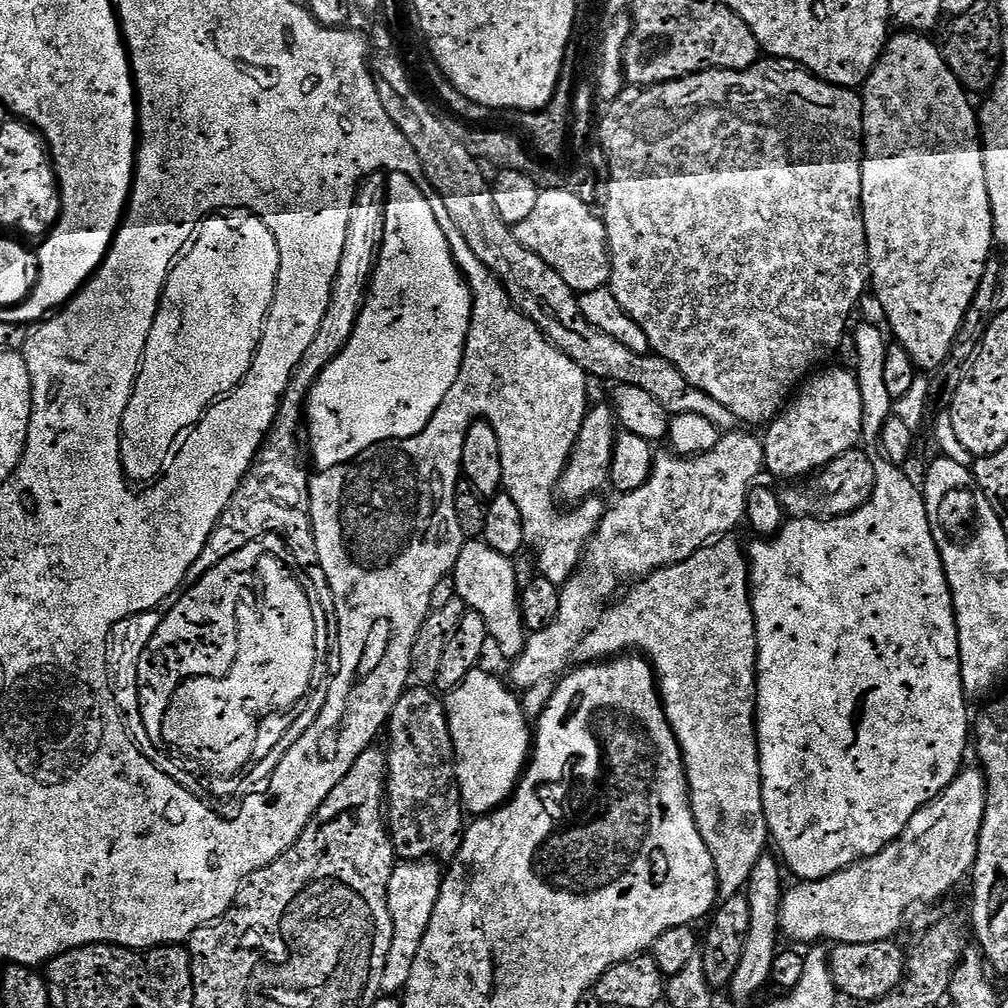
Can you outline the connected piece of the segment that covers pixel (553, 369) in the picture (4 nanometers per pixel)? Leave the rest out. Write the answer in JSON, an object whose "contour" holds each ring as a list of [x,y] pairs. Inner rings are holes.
{"contour":[[[472,248],[468,251],[467,263],[462,267],[462,275],[471,292],[471,318],[468,320],[467,334],[464,336],[464,348],[460,353],[458,377],[451,384],[444,399],[440,400],[438,412],[440,420],[449,419],[454,426],[456,440],[447,439],[438,462],[448,473],[449,481],[458,484],[465,436],[477,420],[485,420],[494,430],[495,438],[498,440],[499,463],[504,461],[504,450],[510,450],[508,448],[510,436],[512,436],[512,442],[516,440],[516,446],[520,446],[518,442],[526,442],[524,444],[526,448],[516,448],[516,450],[536,450],[536,466],[540,464],[542,469],[542,472],[536,472],[536,476],[542,476],[542,478],[534,480],[538,486],[536,488],[538,496],[555,497],[561,475],[568,465],[569,455],[573,450],[574,442],[577,441],[578,430],[581,429],[590,402],[588,401],[589,377],[574,360],[568,358],[544,335],[529,316],[522,314],[513,306],[500,280],[484,263],[479,262]]]}

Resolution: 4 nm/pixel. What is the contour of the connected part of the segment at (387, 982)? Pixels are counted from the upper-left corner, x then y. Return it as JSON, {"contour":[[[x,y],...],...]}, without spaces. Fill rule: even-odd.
{"contour":[[[435,859],[405,860],[397,863],[389,871],[388,876],[388,912],[392,915],[392,945],[388,948],[388,957],[384,960],[384,969],[380,972],[381,993],[399,993],[410,978],[410,970],[414,966],[414,958],[422,938],[426,934],[426,926],[430,926],[430,914],[438,902],[442,868],[435,864]]]}

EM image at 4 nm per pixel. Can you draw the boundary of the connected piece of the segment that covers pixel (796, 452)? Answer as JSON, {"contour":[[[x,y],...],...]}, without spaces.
{"contour":[[[836,366],[807,380],[799,385],[780,415],[763,429],[763,467],[772,476],[803,478],[844,452],[850,452],[848,440],[856,432],[856,420],[866,420],[864,398],[862,394],[856,396],[860,382],[849,369]]]}

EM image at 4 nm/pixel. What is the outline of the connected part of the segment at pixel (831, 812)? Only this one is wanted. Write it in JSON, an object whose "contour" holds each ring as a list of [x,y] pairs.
{"contour":[[[885,463],[879,469],[876,478],[876,487],[872,490],[872,497],[861,508],[847,516],[834,516],[823,520],[798,520],[795,518],[784,522],[780,531],[771,538],[756,538],[752,545],[746,548],[746,580],[750,585],[750,607],[752,609],[752,624],[756,628],[756,659],[754,661],[754,731],[756,733],[756,754],[760,762],[760,797],[764,807],[764,817],[768,823],[768,834],[771,843],[776,844],[784,864],[796,875],[800,882],[809,880],[821,880],[840,872],[856,864],[866,856],[873,856],[882,851],[887,844],[894,843],[904,828],[914,818],[917,810],[935,800],[945,788],[952,785],[953,780],[960,775],[964,760],[964,747],[970,744],[970,716],[968,720],[968,708],[964,687],[960,681],[960,661],[956,655],[956,618],[952,615],[952,597],[948,595],[948,583],[944,577],[944,567],[940,564],[940,555],[936,549],[936,543],[932,537],[932,527],[928,521],[928,507],[924,504],[921,489],[916,488],[908,481],[908,476],[895,464]]]}

